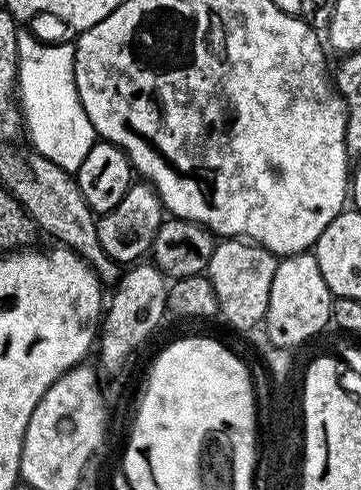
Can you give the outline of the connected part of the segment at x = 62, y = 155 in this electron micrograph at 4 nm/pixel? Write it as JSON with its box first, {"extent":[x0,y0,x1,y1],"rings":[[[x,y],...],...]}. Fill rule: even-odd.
{"extent":[17,31,97,173],"rings":[[[28,31],[18,35],[19,75],[17,77],[17,98],[24,119],[24,129],[33,145],[33,150],[49,159],[65,171],[75,173],[88,151],[97,141],[95,125],[90,123],[78,97],[78,87],[74,83],[75,44],[47,45],[36,37],[31,37]]]}

